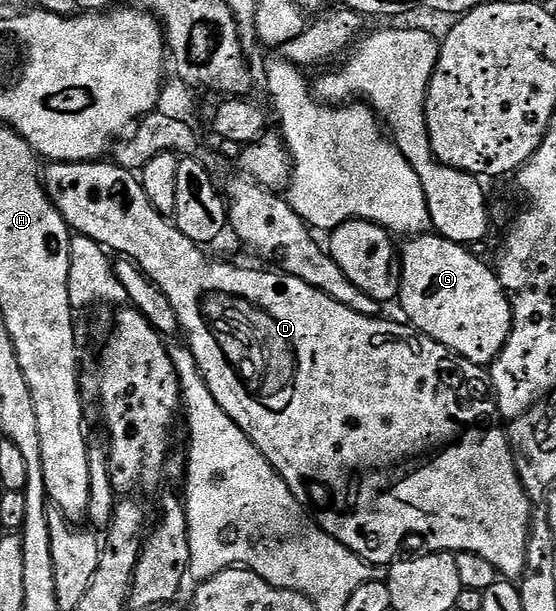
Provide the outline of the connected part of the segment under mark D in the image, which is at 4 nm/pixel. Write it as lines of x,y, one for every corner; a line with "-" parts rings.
112,160
48,162
43,167
42,177
48,199
56,205
69,230
82,237
89,237
113,255
123,256
135,262
144,271
144,275
164,293
166,300
174,304
180,330
188,337
185,338
186,345
192,349
194,360
210,392
214,392
214,400
222,404
222,412
226,412
226,416
230,416
230,420
234,420
234,424
238,424
238,428
246,432
246,436
260,449
262,456
266,456
266,460
270,460
282,480
286,480
290,492
294,492
300,505
315,511
317,524
327,534
334,536
334,540
338,540
343,546
350,548
350,552
354,552
373,566
388,566
401,553
400,545
407,540
408,534
421,534
432,545
429,547
433,551
474,552
485,560
490,560
497,575
508,580
523,578
528,536
532,533
534,502
524,491
516,467
516,458
512,454
512,444
508,440
508,431
502,425
500,410
492,393
490,374
485,367
475,366
470,360
438,344
438,340
426,336
411,324
405,324
403,321
387,322
384,316
362,316
346,308
346,304
338,304
338,300
326,296
310,284
289,274
271,274
268,270
247,270
244,266
231,266
228,262
211,262
199,245
182,234
175,221
169,220
153,208
139,177
133,171
116,165

